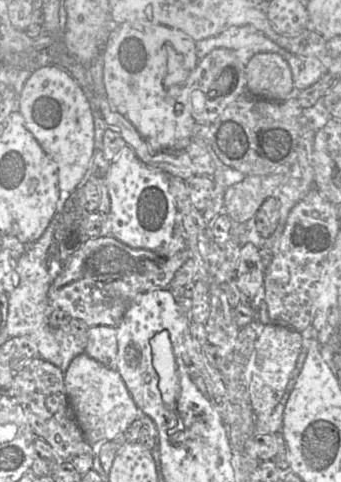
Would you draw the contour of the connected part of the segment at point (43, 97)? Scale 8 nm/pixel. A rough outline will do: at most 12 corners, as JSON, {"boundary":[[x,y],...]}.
{"boundary":[[54,65],[18,97],[30,133],[73,192],[94,152],[91,103]]}

